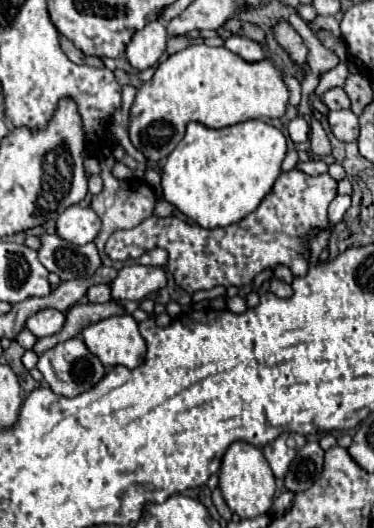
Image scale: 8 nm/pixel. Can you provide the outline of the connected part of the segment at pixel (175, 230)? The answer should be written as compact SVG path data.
M289 170L283 172L273 190L263 198L263 202L257 206L255 212L245 216L243 220L225 226L225 228L215 228L215 230L205 230L197 224L187 224L175 216L171 218L159 218L151 216L143 220L139 226L131 230L117 230L105 244L105 252L111 260L125 262L125 260L137 260L143 256L143 252L149 252L153 248L165 248L169 252L169 262L167 268L175 276L175 282L185 288L187 292L197 292L197 290L211 290L215 286L245 286L249 284L259 272L267 268L275 268L279 264L291 268L293 276L305 276L309 270L309 238L317 230L327 230L329 228L329 214L327 208L331 200L337 196L337 182L329 174L321 176L307 176L299 170Z

